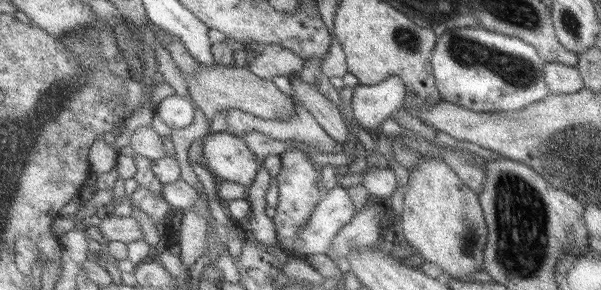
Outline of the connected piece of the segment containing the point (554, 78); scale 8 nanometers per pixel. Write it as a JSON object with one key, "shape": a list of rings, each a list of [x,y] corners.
{"shape":[[[547,63],[545,81],[552,94],[574,94],[584,89],[580,71],[565,64]]]}

